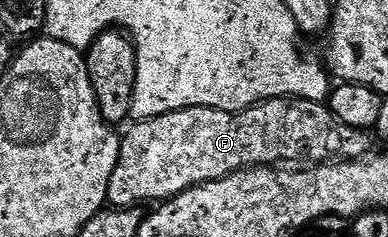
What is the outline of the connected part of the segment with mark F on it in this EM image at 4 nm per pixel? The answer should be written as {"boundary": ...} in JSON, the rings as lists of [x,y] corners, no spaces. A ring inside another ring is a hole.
{"boundary":[[[286,97],[284,99],[269,99],[265,103],[256,103],[253,107],[248,107],[246,111],[220,111],[210,107],[188,107],[172,111],[166,115],[160,115],[154,119],[143,119],[132,124],[134,127],[129,132],[121,135],[121,148],[119,149],[119,161],[115,165],[115,173],[111,173],[111,185],[109,186],[108,202],[114,208],[119,207],[141,207],[145,203],[160,204],[166,199],[174,199],[179,193],[183,193],[192,187],[198,187],[200,183],[210,183],[216,179],[227,177],[236,171],[243,171],[246,167],[268,167],[270,165],[293,165],[296,159],[309,159],[310,164],[320,165],[326,161],[344,161],[346,159],[363,159],[370,154],[369,138],[370,132],[351,129],[351,125],[343,125],[334,117],[325,103],[316,103],[306,99],[294,99]]]}

